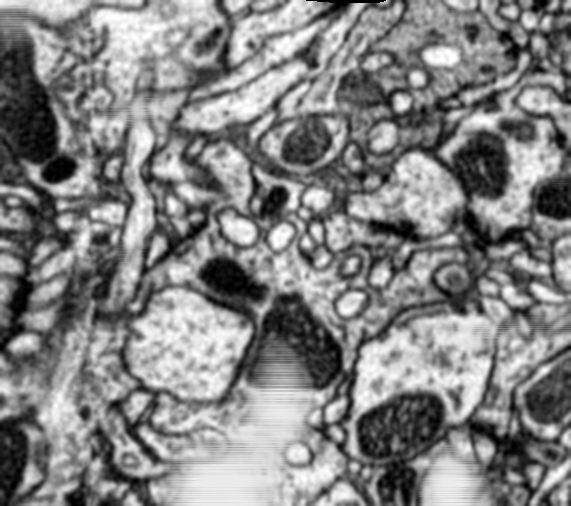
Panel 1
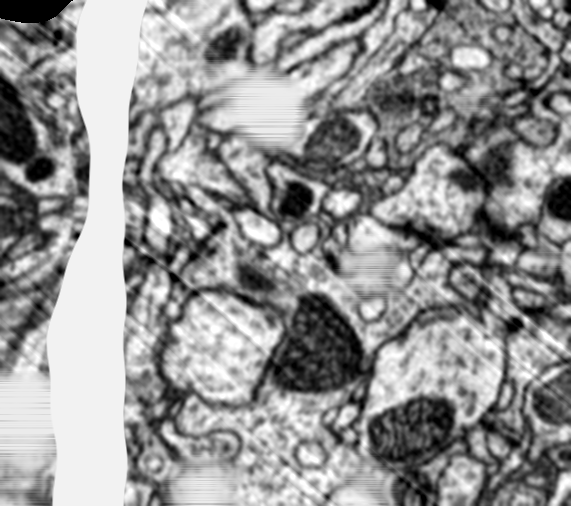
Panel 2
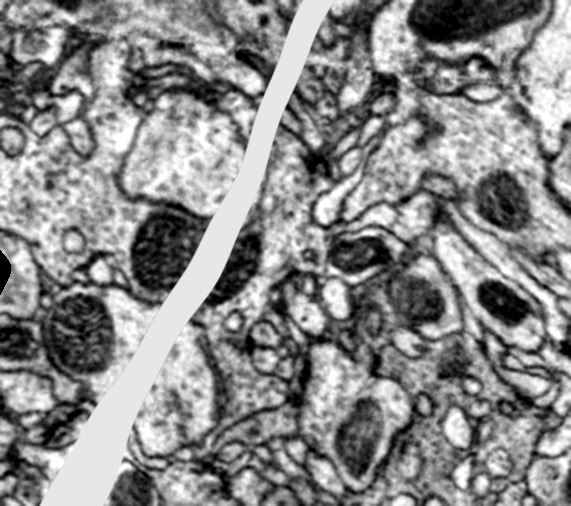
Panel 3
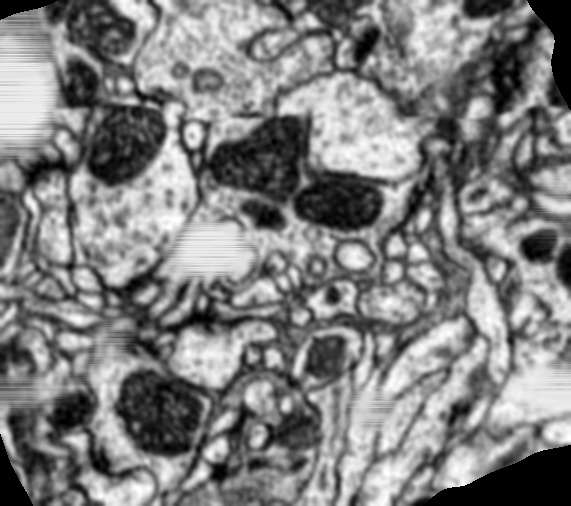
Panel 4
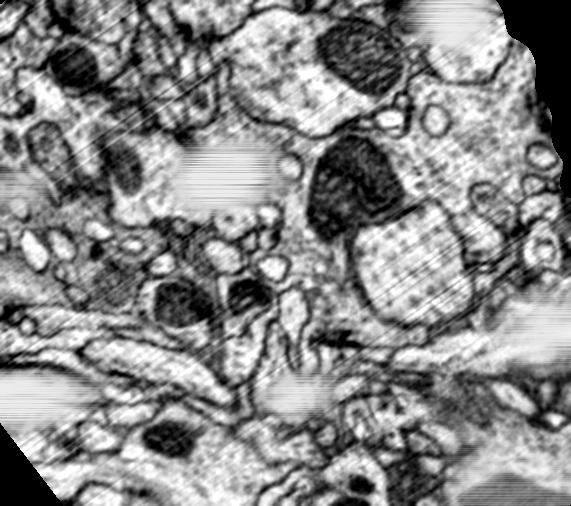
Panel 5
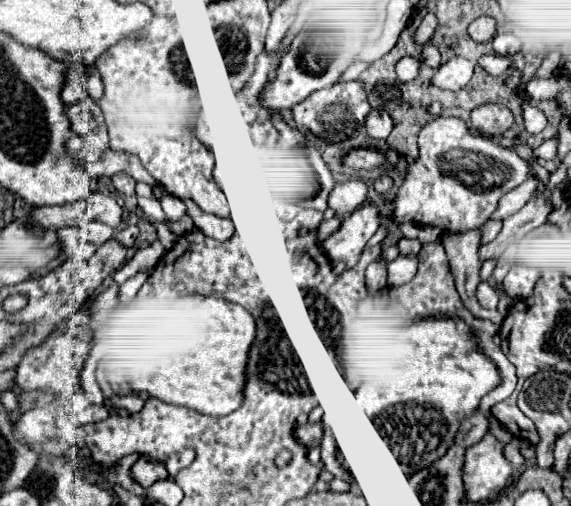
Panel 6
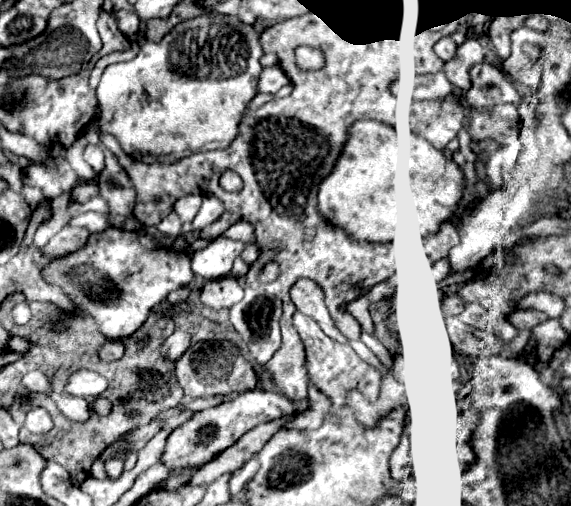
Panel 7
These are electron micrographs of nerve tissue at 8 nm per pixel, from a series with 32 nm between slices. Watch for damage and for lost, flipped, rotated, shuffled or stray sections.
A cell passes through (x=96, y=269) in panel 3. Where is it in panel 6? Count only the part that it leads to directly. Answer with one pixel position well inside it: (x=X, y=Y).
(x=312, y=432)

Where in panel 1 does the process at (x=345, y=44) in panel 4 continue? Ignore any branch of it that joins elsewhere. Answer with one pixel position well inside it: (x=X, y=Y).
(x=135, y=407)

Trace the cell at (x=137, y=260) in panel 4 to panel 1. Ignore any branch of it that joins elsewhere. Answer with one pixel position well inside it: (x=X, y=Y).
(x=429, y=371)

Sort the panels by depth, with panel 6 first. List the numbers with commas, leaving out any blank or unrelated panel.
6, 3, 7, 5, 2, 1, 4

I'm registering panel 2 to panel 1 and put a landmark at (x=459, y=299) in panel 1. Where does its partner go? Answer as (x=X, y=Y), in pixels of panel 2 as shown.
(x=471, y=300)

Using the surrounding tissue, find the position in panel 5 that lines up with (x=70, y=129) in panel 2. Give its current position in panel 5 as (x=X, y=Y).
(x=306, y=480)

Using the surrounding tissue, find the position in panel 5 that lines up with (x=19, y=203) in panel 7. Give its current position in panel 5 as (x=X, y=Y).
(x=116, y=57)

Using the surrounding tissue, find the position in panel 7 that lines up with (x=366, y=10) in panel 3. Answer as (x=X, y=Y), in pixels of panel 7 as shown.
(x=540, y=359)

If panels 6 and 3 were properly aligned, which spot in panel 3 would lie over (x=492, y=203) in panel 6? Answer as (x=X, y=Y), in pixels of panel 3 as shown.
(x=326, y=455)

